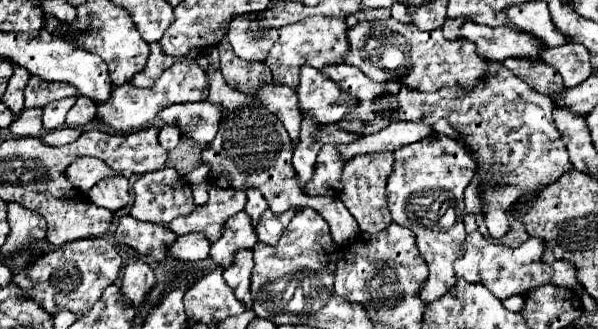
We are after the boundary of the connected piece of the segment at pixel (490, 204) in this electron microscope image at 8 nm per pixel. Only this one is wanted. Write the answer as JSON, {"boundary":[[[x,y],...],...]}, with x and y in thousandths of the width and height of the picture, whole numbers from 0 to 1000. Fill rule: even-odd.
{"boundary":[[[818,182],[811,237],[804,237],[784,280],[764,280],[747,261],[727,280],[704,280],[681,267],[667,243],[627,249],[617,243],[597,201],[590,207],[584,195],[550,195],[533,213],[540,231],[567,255],[577,286],[597,298],[590,334],[564,371],[564,389],[577,401],[617,413],[664,365],[691,365],[724,383],[734,359],[747,359],[751,377],[758,377],[758,389],[764,389],[778,413],[781,450],[794,480],[801,480],[801,498],[811,517],[808,608],[814,693],[821,723],[828,729],[844,717],[851,693],[844,644],[868,596],[875,596],[885,571],[921,559],[938,529],[945,529],[945,517],[955,517],[948,450],[925,377],[925,298],[885,267],[858,219],[844,213],[838,188]],[[620,280],[644,286],[620,298]]]}

